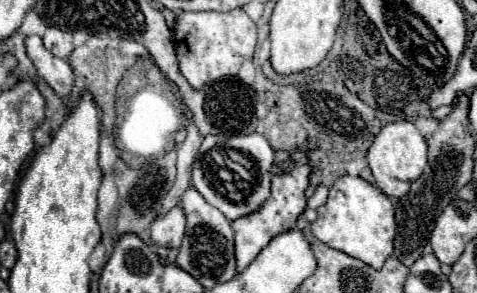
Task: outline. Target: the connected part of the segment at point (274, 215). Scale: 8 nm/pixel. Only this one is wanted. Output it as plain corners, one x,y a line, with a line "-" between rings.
298,151
290,155
294,163
284,163
284,175
274,175
272,179
272,195
270,199
252,215
240,217
236,221
232,221
232,229
236,233
236,271
242,273
254,259
256,255
270,243
272,237
290,231
296,227
296,217
304,211
306,207
306,197
304,191
308,187
308,175
310,175
310,167
308,167
308,153
306,151

